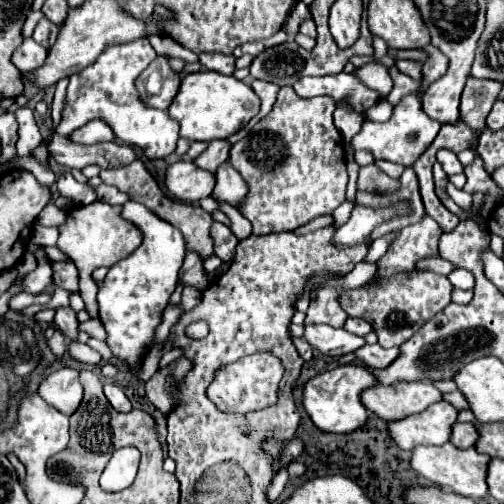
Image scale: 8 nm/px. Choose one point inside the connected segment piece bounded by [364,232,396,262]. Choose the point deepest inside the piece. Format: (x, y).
(379, 246)

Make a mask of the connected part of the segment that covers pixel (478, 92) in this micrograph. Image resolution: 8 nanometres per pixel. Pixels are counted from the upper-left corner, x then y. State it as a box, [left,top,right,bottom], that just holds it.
[460,78,502,153]

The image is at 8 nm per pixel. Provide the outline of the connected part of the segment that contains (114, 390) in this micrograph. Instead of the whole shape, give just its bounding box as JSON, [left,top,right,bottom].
[104,384,132,410]

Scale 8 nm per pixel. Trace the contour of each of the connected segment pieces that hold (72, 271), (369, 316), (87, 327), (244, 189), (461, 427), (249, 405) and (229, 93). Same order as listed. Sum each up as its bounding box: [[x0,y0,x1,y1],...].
[[54,262,78,292],[340,270,452,348],[78,318,106,340],[212,162,248,208],[452,422,478,448],[206,354,284,414],[168,70,260,140]]

